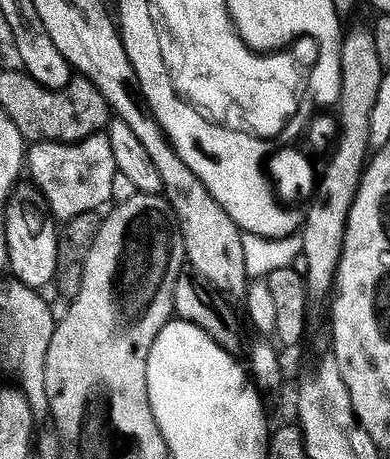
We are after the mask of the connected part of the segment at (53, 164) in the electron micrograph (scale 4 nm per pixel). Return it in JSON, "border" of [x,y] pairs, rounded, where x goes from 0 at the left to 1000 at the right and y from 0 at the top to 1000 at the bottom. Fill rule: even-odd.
{"border":[[[262,285],[226,294],[213,307],[90,307],[64,327],[62,368],[69,379],[77,375],[79,388],[74,386],[74,392],[82,397],[87,410],[97,414],[121,458],[159,486],[208,464],[238,464],[259,458],[259,447],[267,442],[274,444],[282,438],[282,427],[287,425],[287,381],[303,375],[297,346],[287,346],[287,312],[272,301],[269,288]]]}

